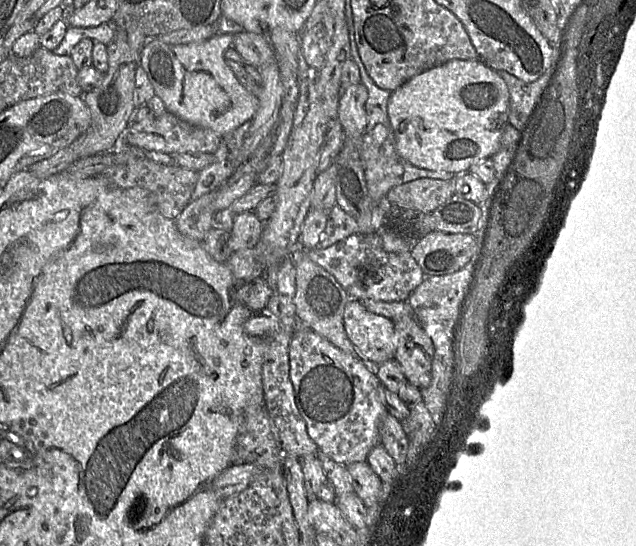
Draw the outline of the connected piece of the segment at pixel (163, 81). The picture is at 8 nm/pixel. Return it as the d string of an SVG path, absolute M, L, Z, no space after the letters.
M216 32L206 41L178 45L148 37L138 56L138 65L147 73L155 95L163 101L167 111L220 136L251 121L259 107L259 98L239 82L227 65L224 54L232 47L233 35Z

